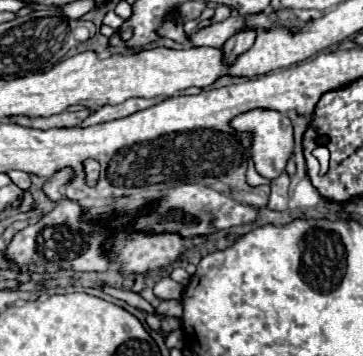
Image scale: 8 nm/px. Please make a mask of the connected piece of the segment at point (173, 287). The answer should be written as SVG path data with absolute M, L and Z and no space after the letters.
M163 277L161 281L155 283L153 293L155 293L155 297L159 297L159 299L181 299L183 285L179 285L177 281L173 281L171 277Z

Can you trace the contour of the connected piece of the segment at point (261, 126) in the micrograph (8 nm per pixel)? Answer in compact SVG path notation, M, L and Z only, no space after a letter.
M259 107L255 111L245 111L243 115L231 119L231 129L251 135L251 155L259 175L263 175L265 179L275 179L285 169L287 159L293 153L293 125L287 113Z

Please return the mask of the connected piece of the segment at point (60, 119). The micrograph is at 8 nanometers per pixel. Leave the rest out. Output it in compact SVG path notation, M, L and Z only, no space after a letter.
M91 109L85 111L63 111L59 115L51 115L51 117L39 117L39 119L27 119L23 115L17 117L7 117L7 121L17 123L17 125L25 125L25 127L35 127L35 129L51 129L51 127L75 127L79 125L87 115L91 113Z

